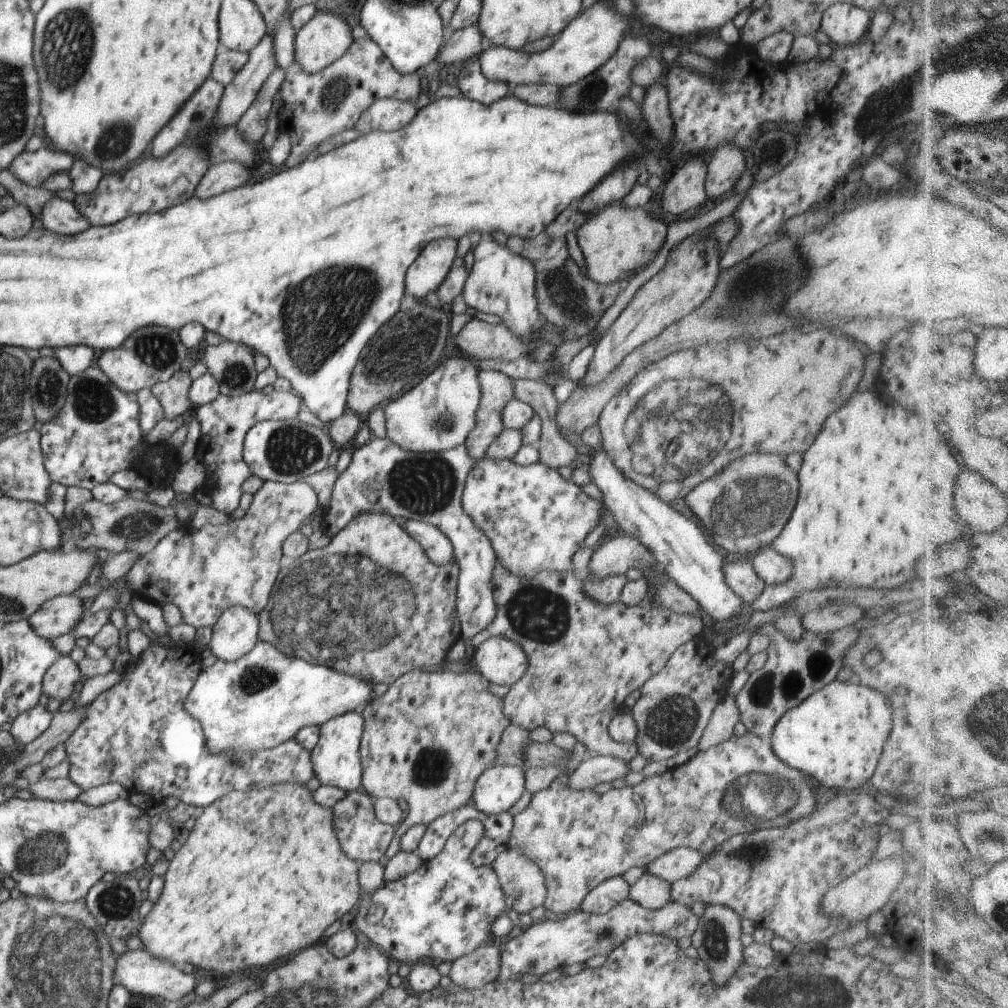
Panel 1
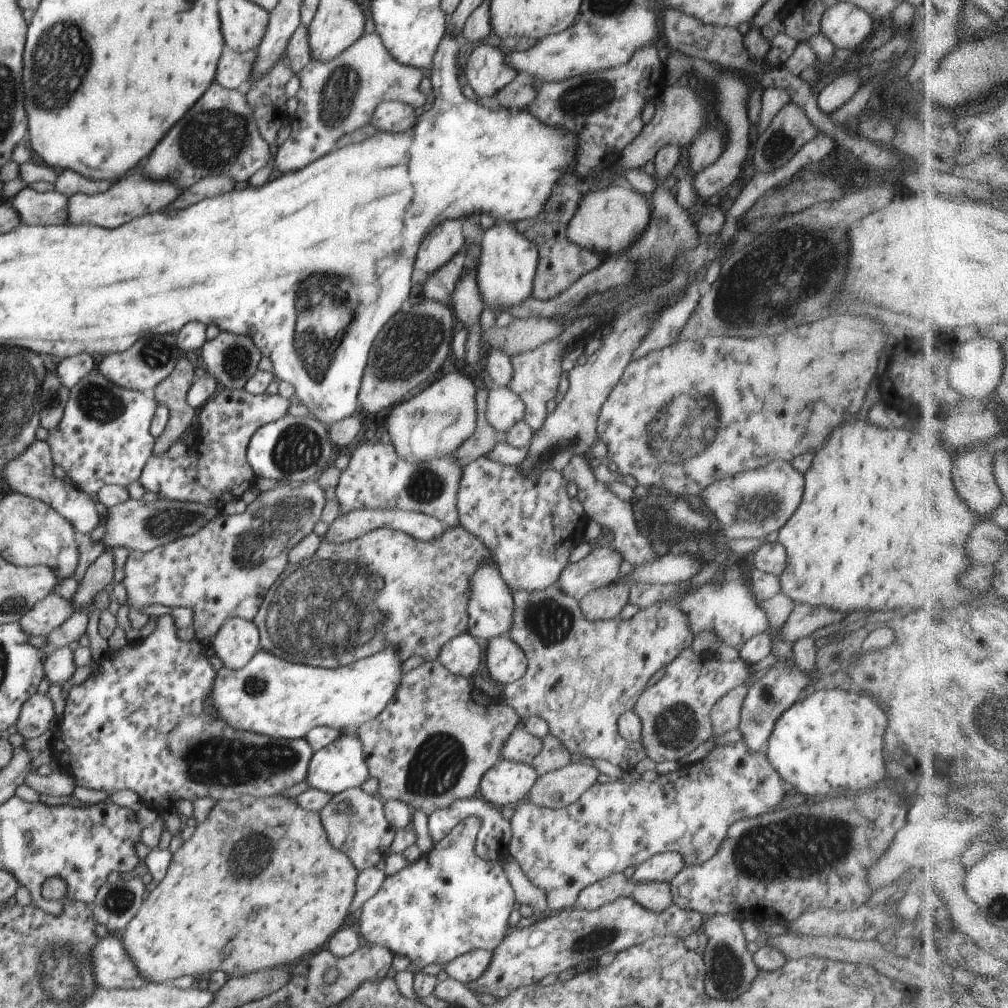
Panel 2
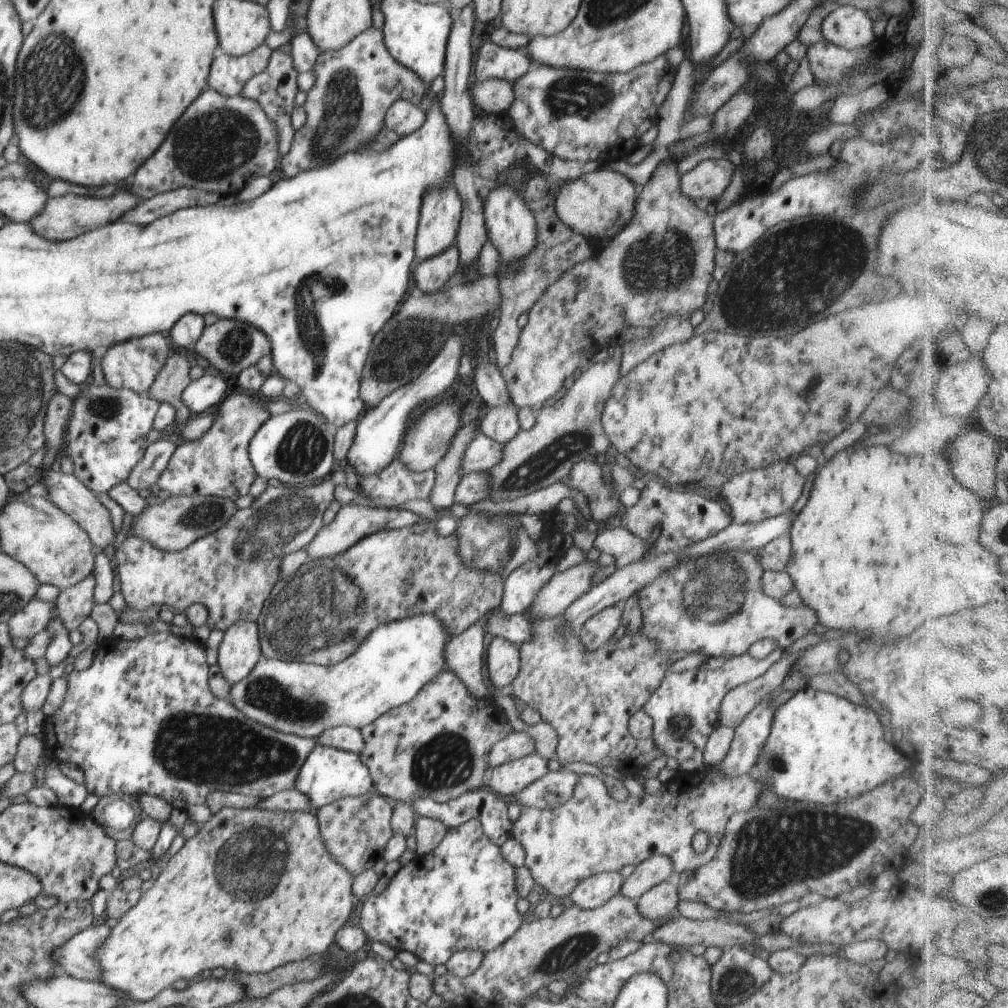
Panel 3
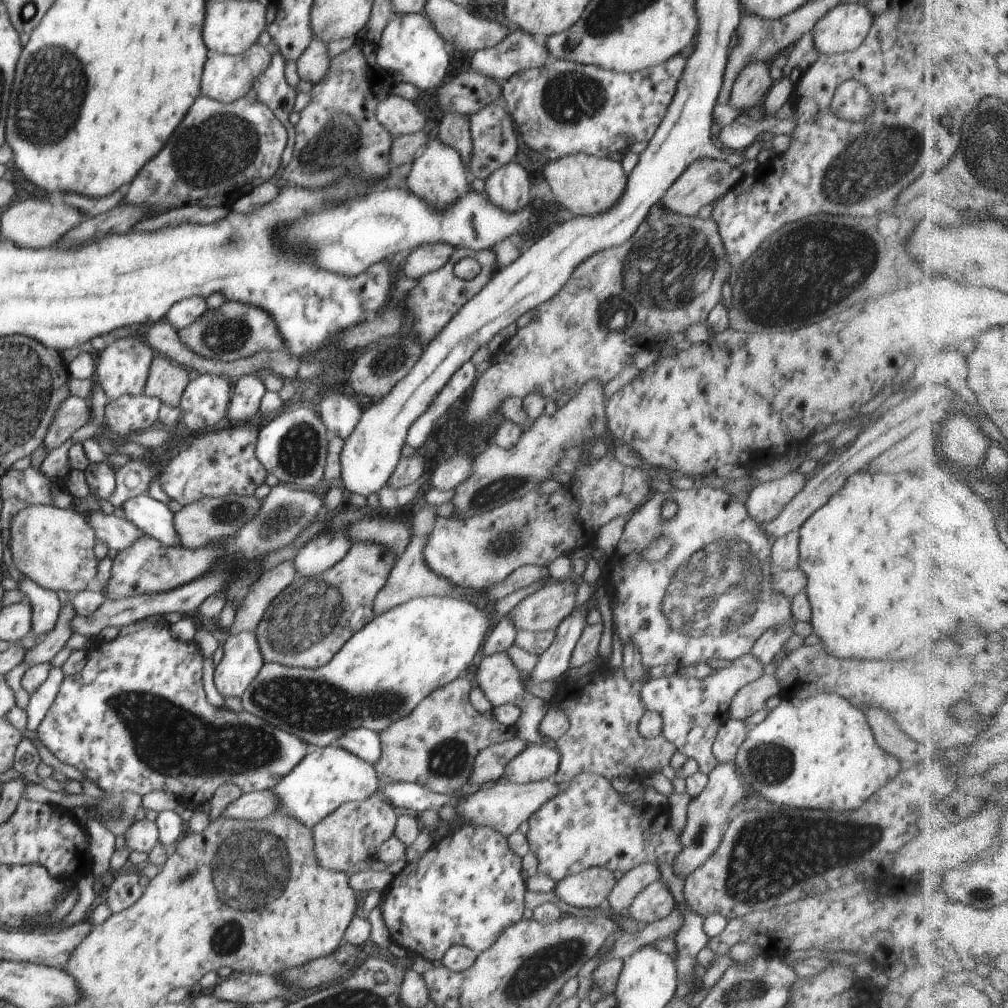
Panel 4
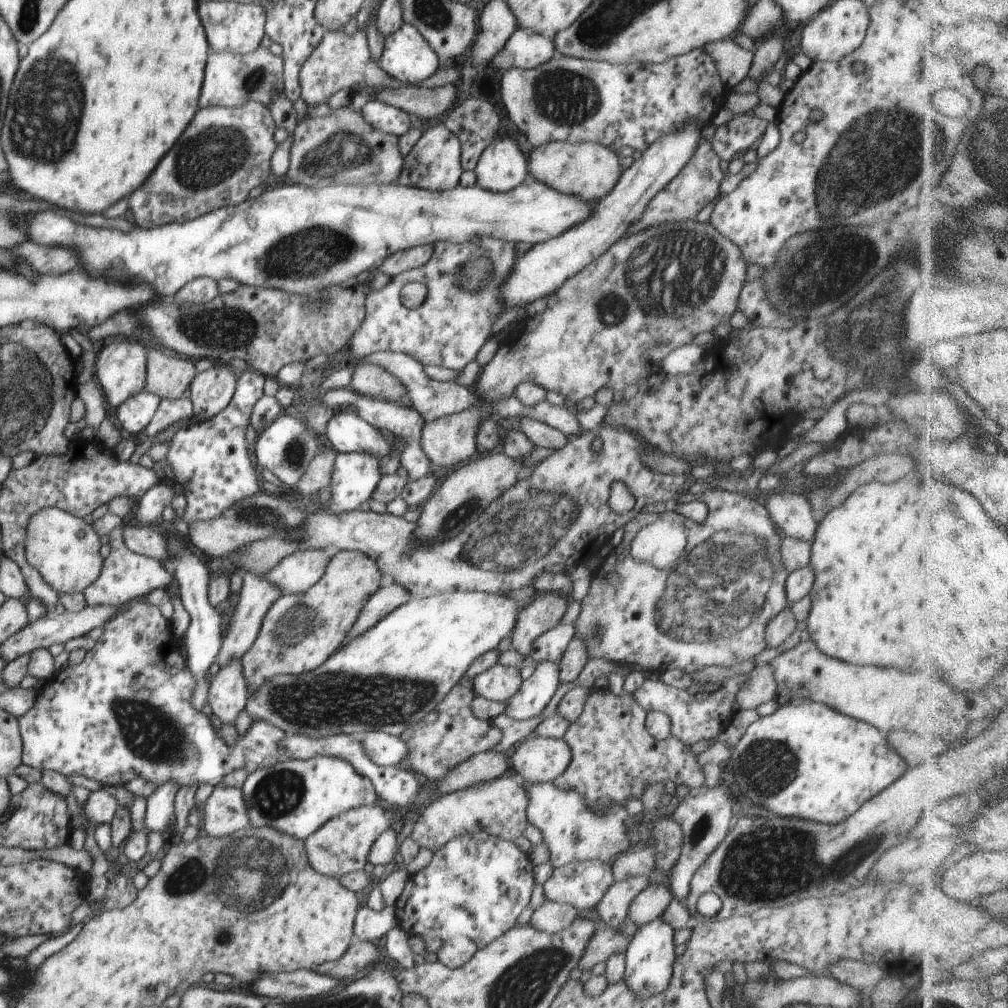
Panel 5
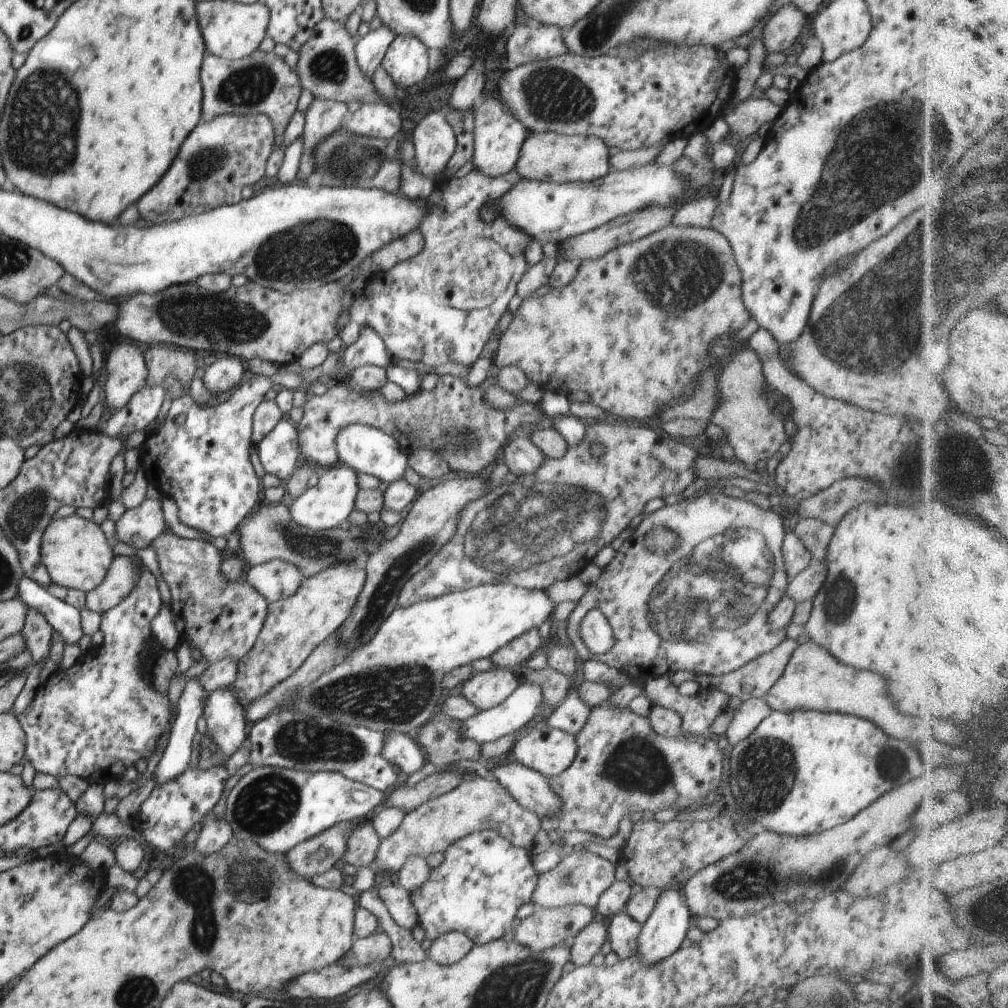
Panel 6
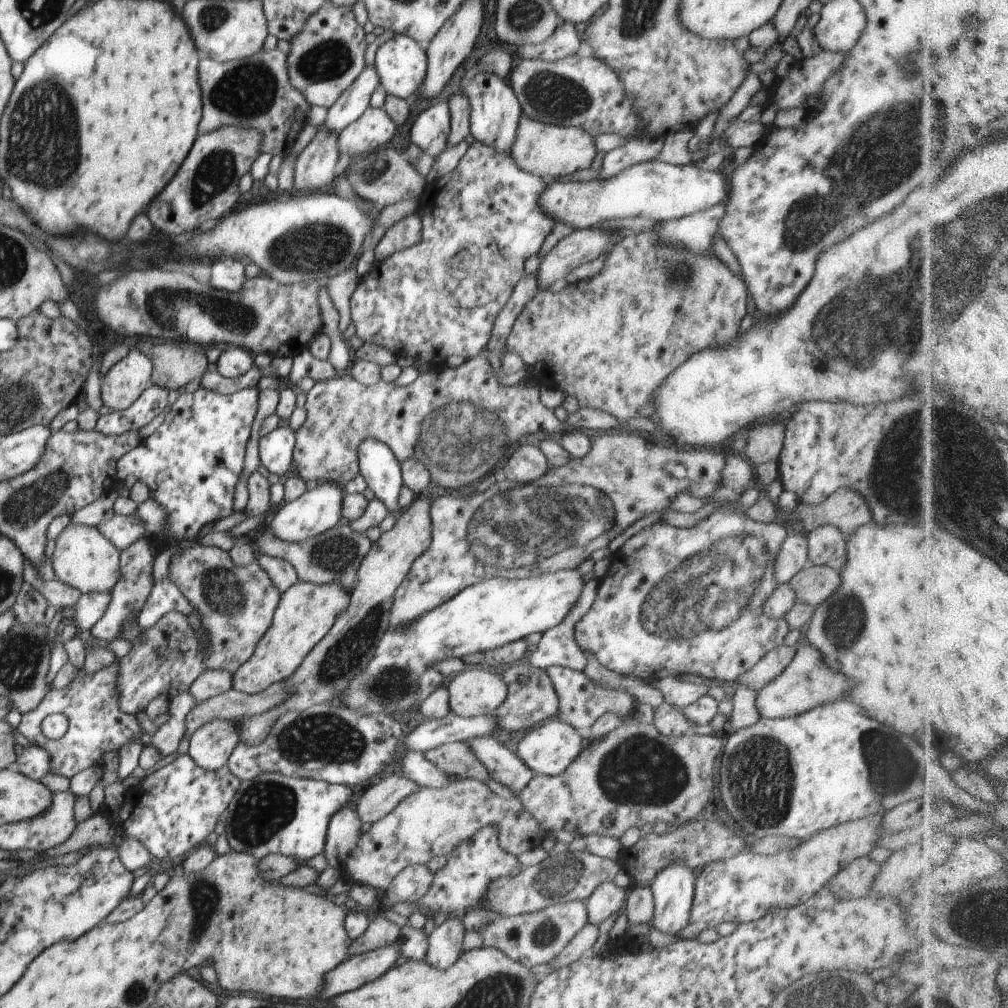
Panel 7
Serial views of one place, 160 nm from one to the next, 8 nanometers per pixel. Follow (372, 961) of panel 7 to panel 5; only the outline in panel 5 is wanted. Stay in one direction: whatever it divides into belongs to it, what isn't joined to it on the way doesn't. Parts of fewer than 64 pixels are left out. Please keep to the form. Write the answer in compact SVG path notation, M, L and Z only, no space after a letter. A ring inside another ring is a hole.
M296 970L292 972L278 972L274 976L260 976L251 984L251 991L256 996L266 998L312 998L318 994L328 994L336 986L336 979L318 976L308 970Z

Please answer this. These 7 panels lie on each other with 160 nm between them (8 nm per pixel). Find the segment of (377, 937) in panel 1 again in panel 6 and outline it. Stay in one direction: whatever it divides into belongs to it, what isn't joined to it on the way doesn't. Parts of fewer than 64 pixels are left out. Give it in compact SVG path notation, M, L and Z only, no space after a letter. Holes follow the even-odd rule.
M492 829L470 833L453 842L443 854L444 860L431 869L426 882L410 894L425 936L434 941L443 934L456 931L466 935L475 945L501 939L506 930L514 927L518 908L531 901L536 888L539 875L532 867L531 854L525 848L514 846Z

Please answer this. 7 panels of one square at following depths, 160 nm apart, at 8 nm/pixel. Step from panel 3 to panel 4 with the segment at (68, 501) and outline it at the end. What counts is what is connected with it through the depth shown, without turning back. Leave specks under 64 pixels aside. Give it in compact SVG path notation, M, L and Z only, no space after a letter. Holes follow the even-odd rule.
M100 509L86 513L84 518L93 528L97 540L110 550L124 550L144 535L144 532L128 519L116 517L114 513L106 514Z

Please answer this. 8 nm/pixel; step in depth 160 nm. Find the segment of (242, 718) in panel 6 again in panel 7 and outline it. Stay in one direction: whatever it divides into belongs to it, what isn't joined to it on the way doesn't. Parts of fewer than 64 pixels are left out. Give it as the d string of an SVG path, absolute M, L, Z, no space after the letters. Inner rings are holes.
M212 719L195 730L189 740L189 757L206 770L218 770L230 764L234 749L239 745L238 723Z

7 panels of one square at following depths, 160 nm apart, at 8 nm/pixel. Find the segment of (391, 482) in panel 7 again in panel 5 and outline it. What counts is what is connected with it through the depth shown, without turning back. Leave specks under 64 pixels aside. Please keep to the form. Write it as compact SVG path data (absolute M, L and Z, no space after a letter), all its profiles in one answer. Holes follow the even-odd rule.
M341 407L328 421L324 432L328 446L338 453L370 453L379 461L388 456L392 448L380 429L368 424L355 409Z

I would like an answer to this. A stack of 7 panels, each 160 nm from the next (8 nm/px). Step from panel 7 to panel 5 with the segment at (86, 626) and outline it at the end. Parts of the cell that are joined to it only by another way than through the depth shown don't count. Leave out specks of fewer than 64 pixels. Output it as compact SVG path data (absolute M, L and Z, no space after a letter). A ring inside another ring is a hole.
M120 530L111 532L111 551L108 558L104 559L100 576L88 588L83 590L85 601L90 606L122 606L134 599L148 595L156 588L166 590L172 582L173 573L170 565L155 558L132 552L124 543Z

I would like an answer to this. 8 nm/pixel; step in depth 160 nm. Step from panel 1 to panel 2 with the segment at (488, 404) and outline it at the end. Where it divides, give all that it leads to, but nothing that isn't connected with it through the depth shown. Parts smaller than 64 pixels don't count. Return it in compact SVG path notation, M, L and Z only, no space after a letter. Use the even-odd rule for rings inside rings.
M488 382L488 387L480 388L475 392L477 408L476 429L474 434L454 452L454 456L456 456L460 466L465 467L474 460L484 457L496 446L500 438L500 434L488 424L485 416L490 385Z

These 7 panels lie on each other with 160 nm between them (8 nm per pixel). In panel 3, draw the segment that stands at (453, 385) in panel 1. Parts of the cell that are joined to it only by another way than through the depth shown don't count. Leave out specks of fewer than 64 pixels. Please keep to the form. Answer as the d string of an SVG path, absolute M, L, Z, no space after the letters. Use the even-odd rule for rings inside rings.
M442 400L436 402L434 406L426 408L420 418L410 425L404 440L402 440L402 450L400 450L400 464L410 470L410 472L425 472L435 469L438 462L446 455L450 442L462 428L462 406L458 400ZM460 410L460 412L458 412Z

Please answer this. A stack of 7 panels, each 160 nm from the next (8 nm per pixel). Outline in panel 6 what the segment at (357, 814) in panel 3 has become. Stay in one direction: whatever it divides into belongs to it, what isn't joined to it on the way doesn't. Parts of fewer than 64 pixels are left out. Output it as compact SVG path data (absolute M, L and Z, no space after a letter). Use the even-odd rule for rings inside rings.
M358 820L337 822L316 837L297 844L287 852L290 868L309 880L334 869L336 862L345 855L357 824Z

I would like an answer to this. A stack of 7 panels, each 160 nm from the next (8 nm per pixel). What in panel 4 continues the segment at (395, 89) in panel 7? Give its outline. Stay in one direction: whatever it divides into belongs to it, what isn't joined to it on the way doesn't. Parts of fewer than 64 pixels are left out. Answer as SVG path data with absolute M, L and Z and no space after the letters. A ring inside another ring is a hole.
M394 13L382 31L379 44L375 46L376 62L392 74L396 82L409 82L422 90L434 90L443 83L448 72L450 56L446 45L428 15Z

